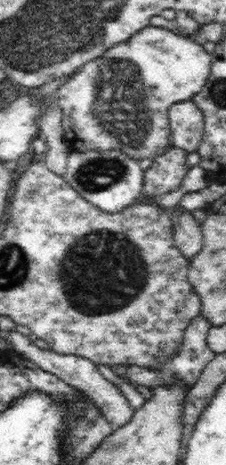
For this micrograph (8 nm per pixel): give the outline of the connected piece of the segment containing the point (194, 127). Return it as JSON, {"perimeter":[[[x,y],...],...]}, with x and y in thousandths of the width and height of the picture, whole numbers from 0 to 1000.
{"perimeter":[[[850,215],[761,224],[743,237],[761,314],[854,327],[898,292],[903,247]]]}

